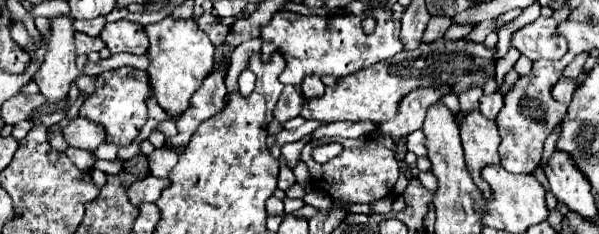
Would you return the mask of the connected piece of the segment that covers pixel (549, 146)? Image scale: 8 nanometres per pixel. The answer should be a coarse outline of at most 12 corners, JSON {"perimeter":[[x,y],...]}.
{"perimeter":[[558,125],[544,143],[539,164],[543,168],[556,148],[561,133]]}

